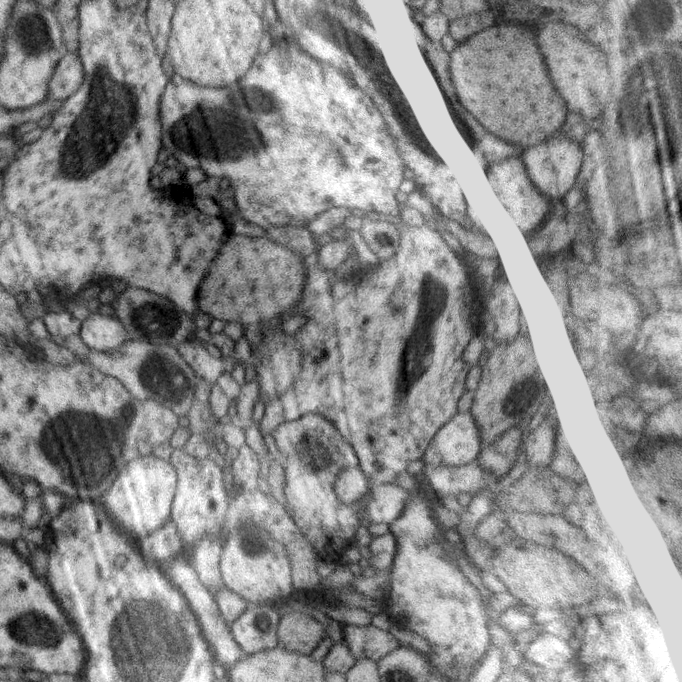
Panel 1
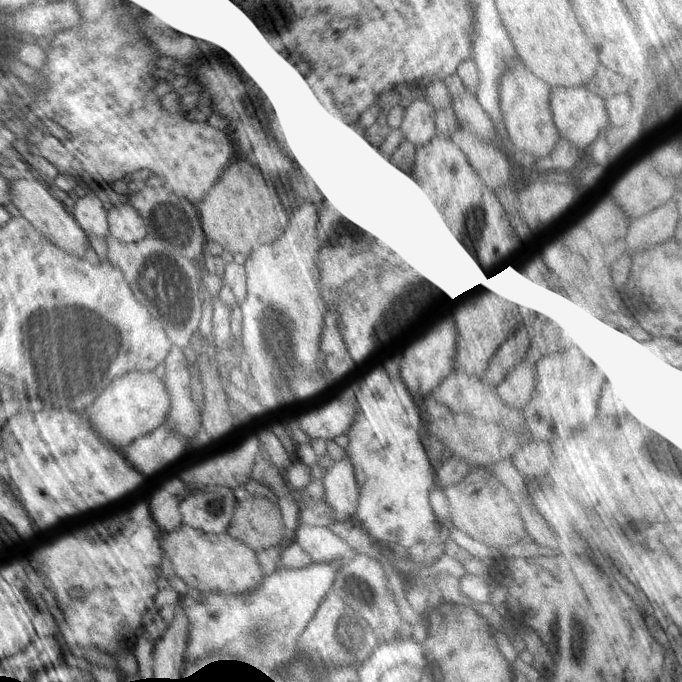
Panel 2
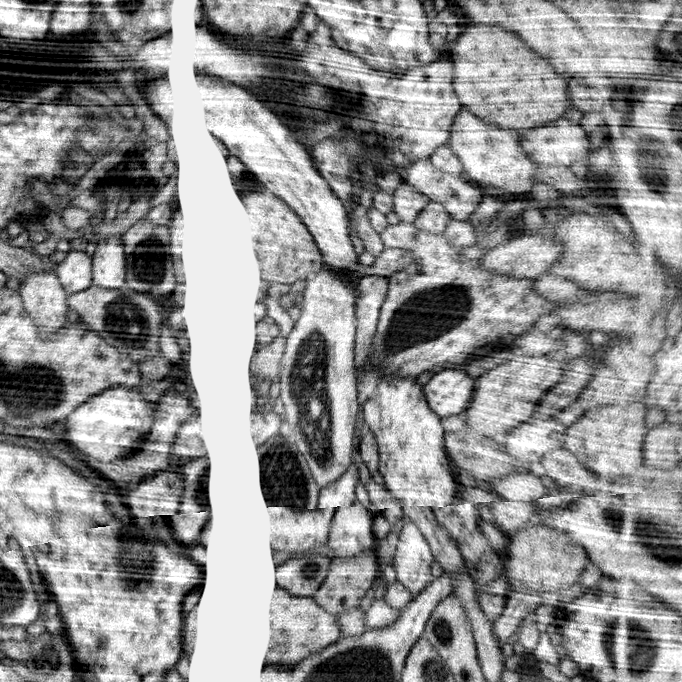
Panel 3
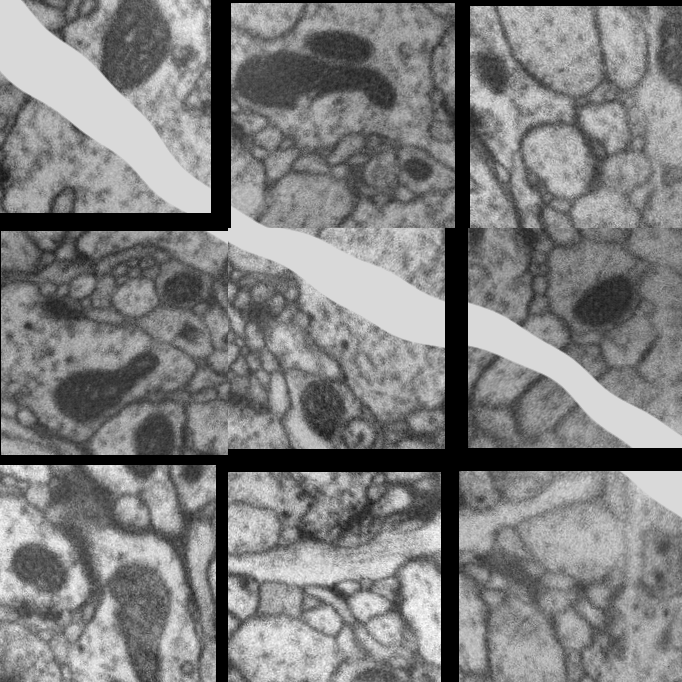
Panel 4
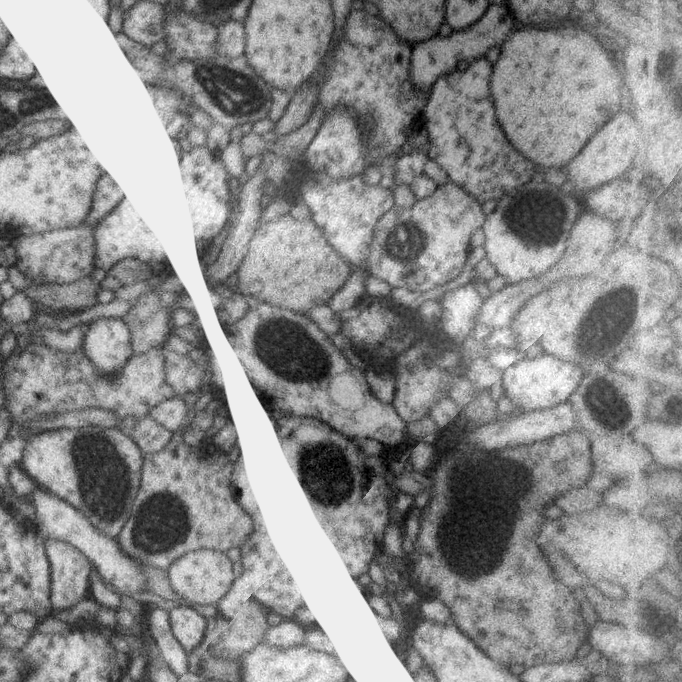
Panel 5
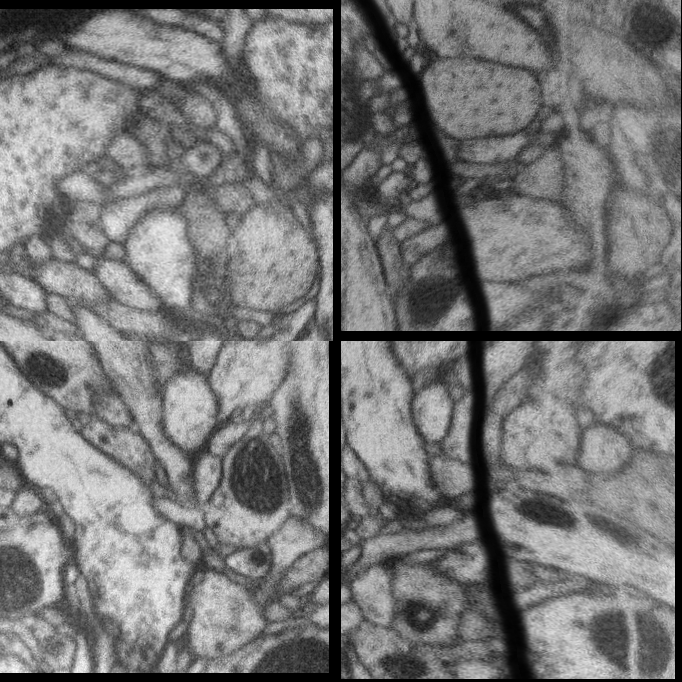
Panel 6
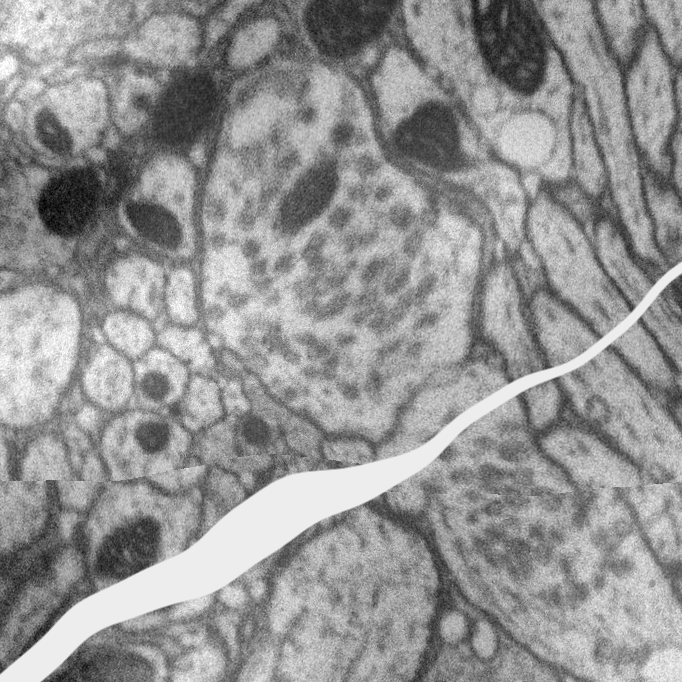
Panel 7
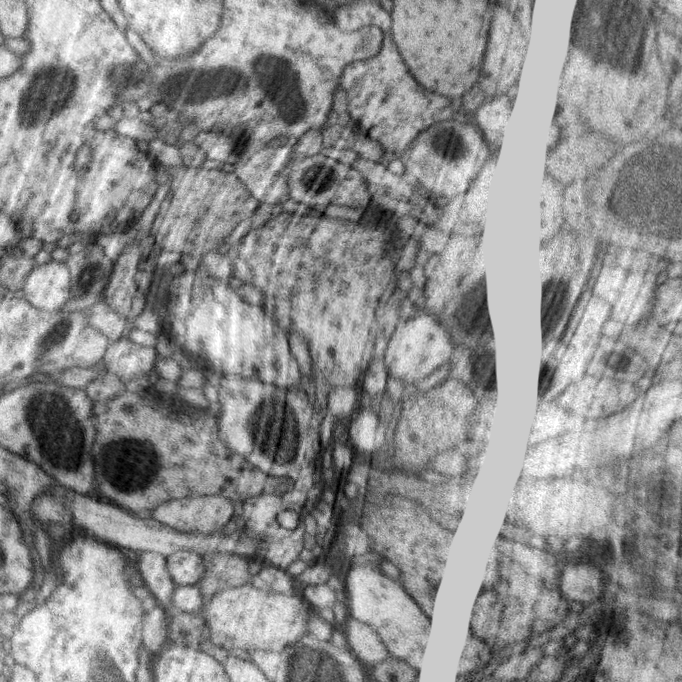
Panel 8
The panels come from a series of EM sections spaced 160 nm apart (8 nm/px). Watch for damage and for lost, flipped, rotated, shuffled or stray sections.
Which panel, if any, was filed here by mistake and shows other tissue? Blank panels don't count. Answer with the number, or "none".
7

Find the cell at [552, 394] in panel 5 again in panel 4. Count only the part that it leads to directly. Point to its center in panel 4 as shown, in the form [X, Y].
[506, 380]

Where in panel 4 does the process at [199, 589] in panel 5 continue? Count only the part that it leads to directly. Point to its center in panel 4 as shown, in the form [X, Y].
[240, 529]

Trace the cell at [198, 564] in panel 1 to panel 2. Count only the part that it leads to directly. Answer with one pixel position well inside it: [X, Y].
[219, 422]

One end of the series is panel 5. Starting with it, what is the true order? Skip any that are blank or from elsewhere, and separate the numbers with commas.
5, 8, 4, 1, 2, 3, 6

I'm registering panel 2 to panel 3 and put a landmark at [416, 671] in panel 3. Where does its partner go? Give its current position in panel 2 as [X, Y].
[335, 620]

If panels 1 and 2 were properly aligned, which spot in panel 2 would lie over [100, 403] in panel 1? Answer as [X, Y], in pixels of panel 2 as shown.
[101, 300]

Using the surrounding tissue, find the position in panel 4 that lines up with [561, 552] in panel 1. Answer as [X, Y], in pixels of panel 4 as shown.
[582, 519]

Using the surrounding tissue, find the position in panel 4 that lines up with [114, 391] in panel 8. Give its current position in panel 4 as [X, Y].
[207, 400]

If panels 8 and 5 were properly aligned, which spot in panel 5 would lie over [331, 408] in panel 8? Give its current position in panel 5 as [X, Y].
[399, 445]

